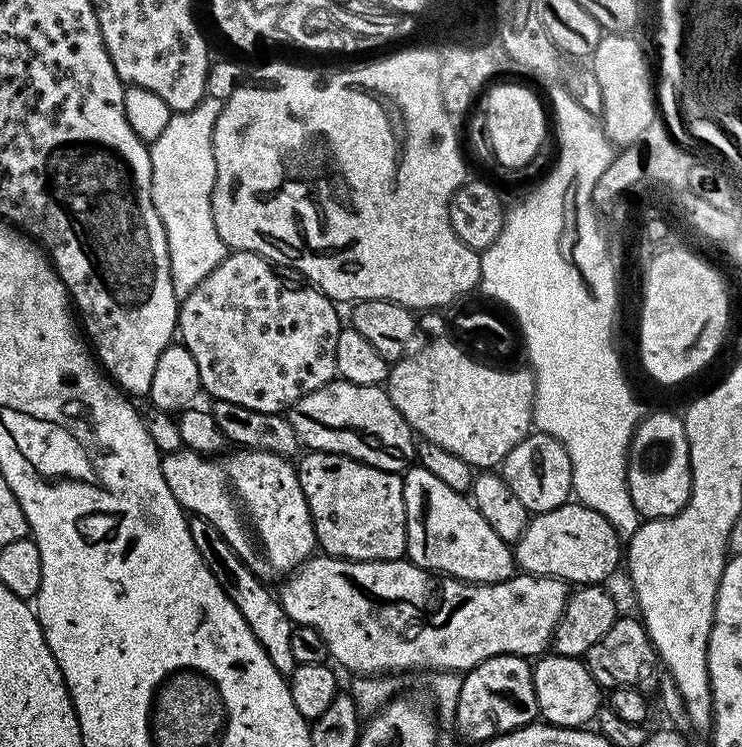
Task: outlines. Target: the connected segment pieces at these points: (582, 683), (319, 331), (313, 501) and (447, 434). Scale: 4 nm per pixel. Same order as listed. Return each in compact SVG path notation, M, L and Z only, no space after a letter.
M545 654L532 664L532 678L541 721L559 728L582 728L591 725L591 720L593 723L599 717L602 689L598 682L594 682L583 659Z
M229 251L227 256L222 258L222 262L218 262L218 266L214 266L214 270L210 274L206 274L206 278L202 278L202 282L198 282L198 286L194 286L194 290L179 303L178 306L178 340L183 344L186 350L190 350L191 356L194 357L195 364L198 365L198 378L200 379L200 387L205 393L212 395L213 401L225 400L226 402L238 402L238 406L246 406L250 410L262 410L263 412L287 413L294 402L298 402L302 398L306 398L306 394L310 394L314 390L318 390L322 386L331 384L337 379L336 363L338 362L338 334L342 327L340 316L336 313L337 305L331 298L325 296L318 288L311 286L303 286L304 288L295 288L292 284L287 284L282 277L276 272L272 261L267 260L264 256L259 256L253 252Z
M311 450L299 457L298 471L321 553L337 556L339 560L399 560L407 553L406 502L401 473L378 470L337 452Z
M436 336L416 353L413 351L401 356L388 369L386 391L398 414L406 418L421 441L429 440L434 442L434 446L442 446L442 450L450 450L450 454L458 454L458 458L462 458L462 462L474 470L492 470L504 461L514 446L518 446L518 442L522 442L533 431L536 380L527 367L503 372L496 368L500 366L482 364L472 359L457 341L456 344L448 336Z

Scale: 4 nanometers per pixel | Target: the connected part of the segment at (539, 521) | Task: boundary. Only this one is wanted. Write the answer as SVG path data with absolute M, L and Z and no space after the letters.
M569 502L558 506L558 510L535 513L529 519L526 530L514 545L514 560L521 573L529 576L553 576L569 586L586 584L603 585L622 564L622 540L610 521L596 510L579 502Z

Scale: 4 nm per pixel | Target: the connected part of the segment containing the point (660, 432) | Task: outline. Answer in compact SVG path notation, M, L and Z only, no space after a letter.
M656 412L643 417L629 446L627 479L630 498L641 517L664 520L678 515L688 505L692 493L692 467L684 421L679 415Z

